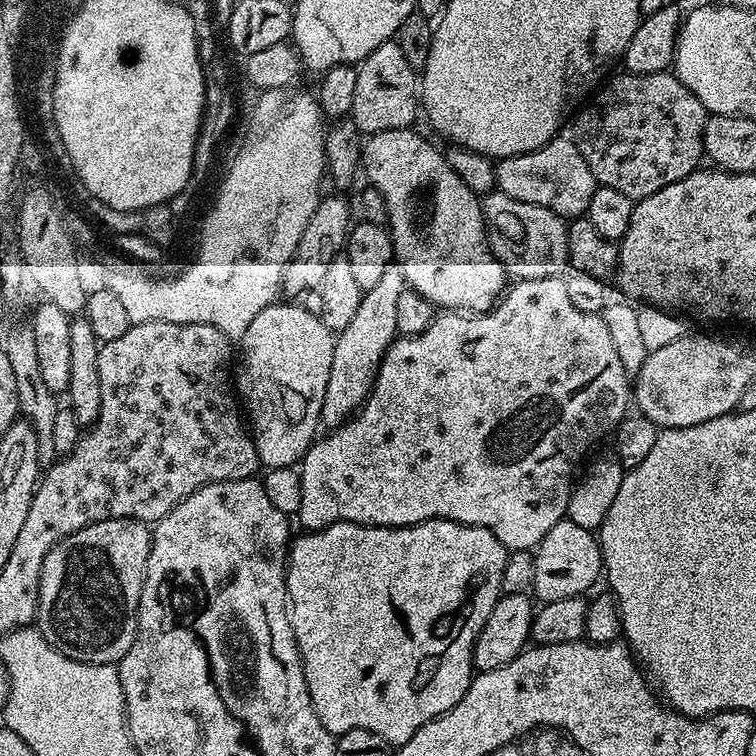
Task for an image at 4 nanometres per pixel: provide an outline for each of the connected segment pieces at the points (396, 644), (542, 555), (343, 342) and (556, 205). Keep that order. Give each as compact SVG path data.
M339 520L329 528L320 528L316 532L305 531L291 541L286 561L286 579L288 581L288 603L292 617L292 629L296 645L300 651L300 661L304 667L306 686L310 690L310 702L326 730L340 737L350 730L370 730L378 734L390 746L399 746L414 734L426 722L448 712L458 702L470 686L474 669L472 651L478 634L490 618L496 601L502 595L502 570L506 570L509 549L504 547L490 530L473 524L460 524L456 520L427 520L421 524L408 524L405 528L376 528L373 524L355 524L349 520Z
M567 518L560 520L546 538L534 549L534 582L531 591L540 602L558 602L558 598L584 596L602 576L600 541L597 533L590 528L574 526Z
M393 262L374 287L363 293L354 316L346 327L334 336L334 358L330 362L330 382L326 382L326 394L322 398L320 422L325 429L339 428L347 424L372 393L372 384L384 361L386 350L397 339L398 298L406 290L404 275L399 263Z
M560 134L538 150L524 152L521 156L503 157L496 164L496 187L502 194L518 202L542 206L565 218L580 218L587 213L590 198L594 198L598 185L576 141Z

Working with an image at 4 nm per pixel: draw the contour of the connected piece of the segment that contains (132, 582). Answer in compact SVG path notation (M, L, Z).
M114 518L97 524L88 524L82 530L62 538L46 554L42 562L42 574L38 586L38 606L35 627L66 658L87 664L116 664L136 637L136 615L146 574L146 562L150 558L152 534L149 525L142 520Z

